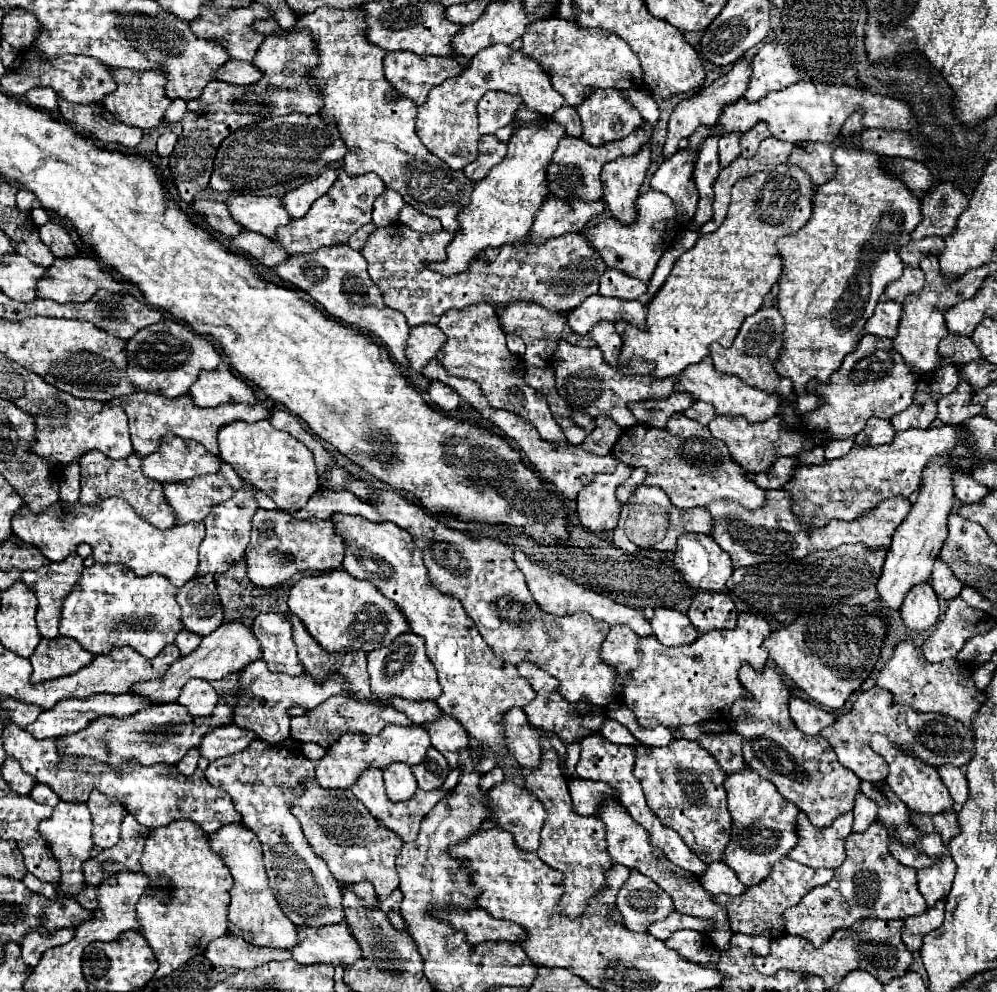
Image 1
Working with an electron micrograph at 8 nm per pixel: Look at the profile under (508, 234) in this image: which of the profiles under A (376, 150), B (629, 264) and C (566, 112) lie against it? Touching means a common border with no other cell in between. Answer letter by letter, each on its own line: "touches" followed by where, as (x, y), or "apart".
A: touches (464, 209)
B: apart
C: touches (559, 123)

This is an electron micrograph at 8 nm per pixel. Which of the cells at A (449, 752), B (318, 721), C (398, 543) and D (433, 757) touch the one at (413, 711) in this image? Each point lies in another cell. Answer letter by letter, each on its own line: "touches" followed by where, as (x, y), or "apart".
A: touches (431, 721)
B: touches (397, 709)
C: touches (437, 706)
D: apart

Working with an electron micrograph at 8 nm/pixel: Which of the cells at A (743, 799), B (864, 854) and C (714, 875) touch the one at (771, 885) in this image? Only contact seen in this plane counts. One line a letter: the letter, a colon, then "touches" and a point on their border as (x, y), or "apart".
A: touches (768, 872)
B: touches (802, 898)
C: touches (731, 895)

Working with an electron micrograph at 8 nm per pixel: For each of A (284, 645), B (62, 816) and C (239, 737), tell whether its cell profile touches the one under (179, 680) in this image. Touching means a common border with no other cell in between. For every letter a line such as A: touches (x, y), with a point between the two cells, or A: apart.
A: touches (258, 641)
B: apart
C: apart

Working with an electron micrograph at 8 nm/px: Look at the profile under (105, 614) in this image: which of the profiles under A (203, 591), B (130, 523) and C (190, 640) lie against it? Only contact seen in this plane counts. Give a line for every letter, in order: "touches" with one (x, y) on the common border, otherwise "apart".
A: touches (179, 608)
B: touches (136, 574)
C: touches (176, 635)

